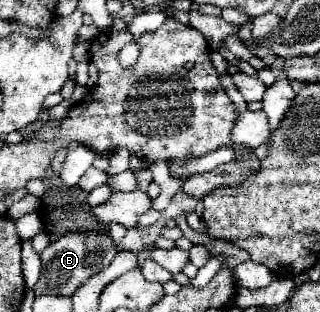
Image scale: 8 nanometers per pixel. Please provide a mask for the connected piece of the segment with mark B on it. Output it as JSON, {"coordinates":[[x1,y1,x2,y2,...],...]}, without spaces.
{"coordinates":[[67,233,41,253,41,277,35,283,35,295,73,295,85,279,107,267,117,255,115,241,109,233]]}

